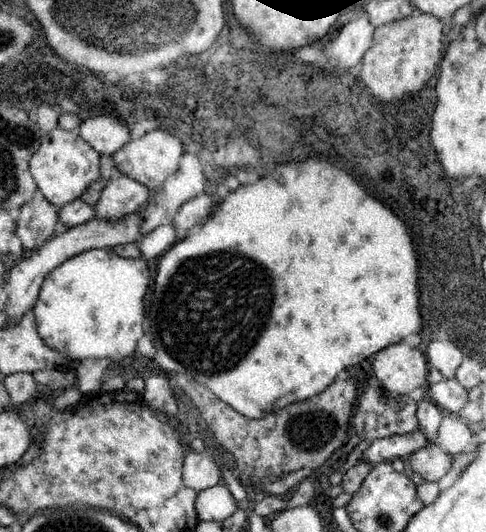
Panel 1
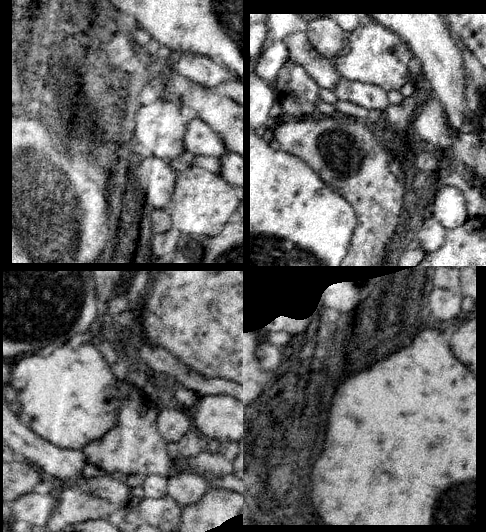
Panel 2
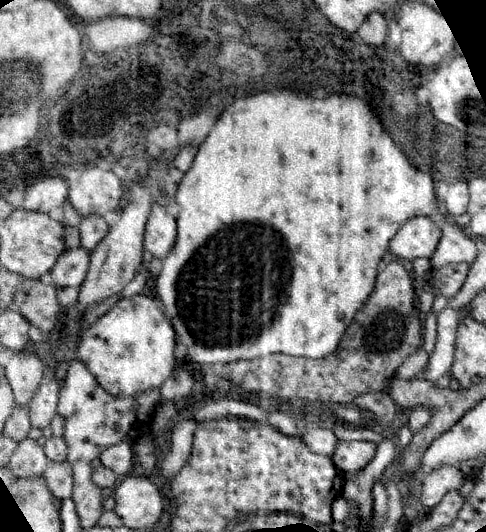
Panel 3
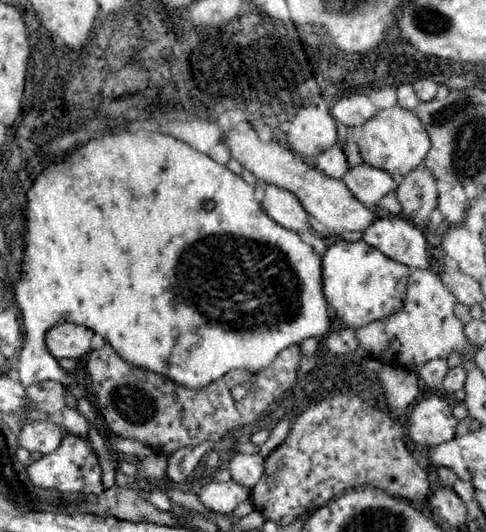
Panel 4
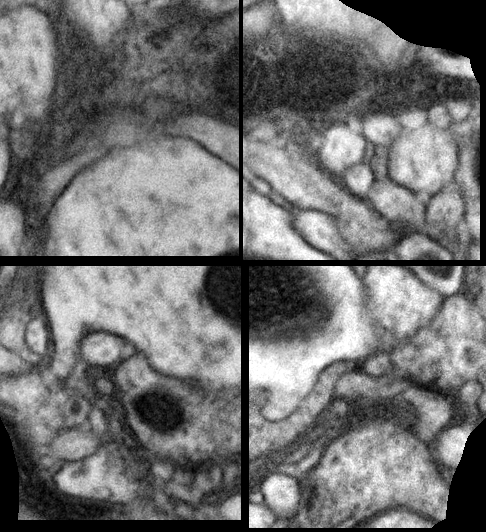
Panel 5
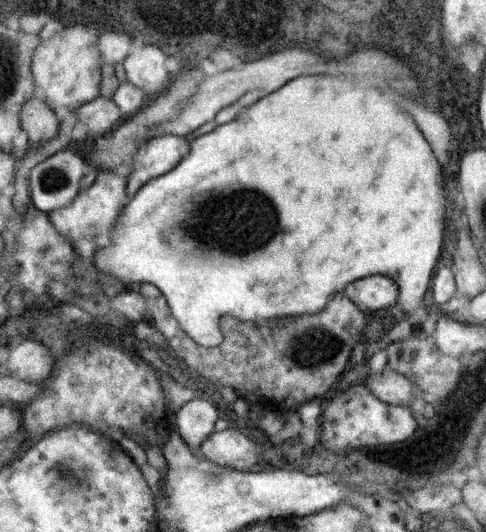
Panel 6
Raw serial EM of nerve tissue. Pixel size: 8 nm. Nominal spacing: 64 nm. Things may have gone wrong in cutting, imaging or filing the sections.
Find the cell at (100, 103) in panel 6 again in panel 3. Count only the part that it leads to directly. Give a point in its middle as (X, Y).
(73, 270)

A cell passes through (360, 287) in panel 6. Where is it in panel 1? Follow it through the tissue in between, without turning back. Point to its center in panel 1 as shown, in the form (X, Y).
(401, 370)

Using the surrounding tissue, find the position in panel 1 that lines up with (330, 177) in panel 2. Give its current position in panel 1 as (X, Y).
(293, 409)

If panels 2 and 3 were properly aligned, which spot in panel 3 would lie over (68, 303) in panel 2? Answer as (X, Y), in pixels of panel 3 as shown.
(223, 336)

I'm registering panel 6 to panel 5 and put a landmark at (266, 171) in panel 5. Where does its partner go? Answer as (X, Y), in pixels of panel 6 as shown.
(221, 99)

